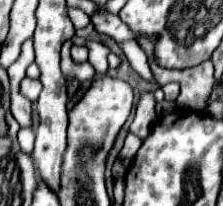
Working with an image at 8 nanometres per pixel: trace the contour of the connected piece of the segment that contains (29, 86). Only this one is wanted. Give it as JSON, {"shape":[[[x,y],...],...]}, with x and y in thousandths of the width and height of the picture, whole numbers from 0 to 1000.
{"shape":[[[117,374],[99,393],[99,422],[90,432],[99,432],[99,461],[117,461],[135,490],[161,490],[170,461],[179,461],[179,442],[188,442],[188,403],[179,403],[179,383]]]}

